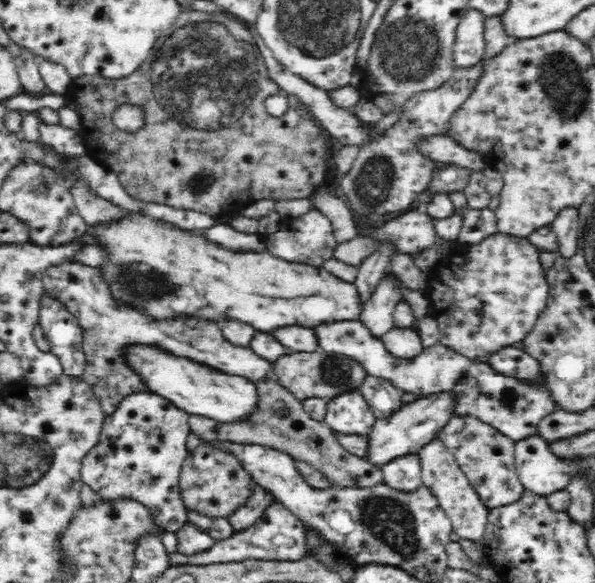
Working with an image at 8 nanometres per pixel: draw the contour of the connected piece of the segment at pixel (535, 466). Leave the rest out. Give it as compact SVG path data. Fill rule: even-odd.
M538 434L514 441L514 457L523 487L537 495L565 490L573 474L571 462L551 453L548 441Z

